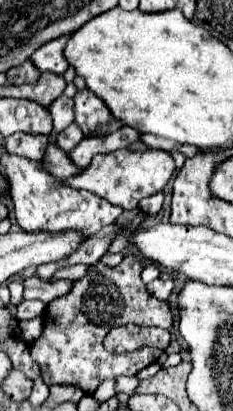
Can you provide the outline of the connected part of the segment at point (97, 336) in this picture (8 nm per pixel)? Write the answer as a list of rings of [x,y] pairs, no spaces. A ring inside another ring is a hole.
[[[133,254],[123,256],[123,262],[115,268],[109,268],[101,262],[91,264],[89,272],[81,280],[73,282],[69,294],[55,298],[47,306],[43,314],[43,334],[29,348],[47,386],[71,384],[79,386],[87,394],[93,394],[105,378],[135,376],[141,368],[157,362],[161,356],[161,350],[157,348],[141,348],[129,354],[113,354],[103,348],[103,338],[111,326],[139,324],[169,328],[173,324],[169,304],[147,292],[147,286],[141,280],[141,270],[143,262]]]

